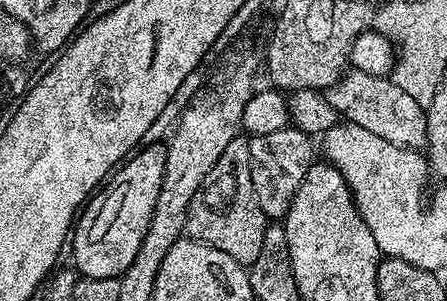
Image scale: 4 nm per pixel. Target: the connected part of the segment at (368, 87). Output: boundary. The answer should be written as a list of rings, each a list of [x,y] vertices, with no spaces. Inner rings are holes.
[[[351,69],[343,73],[338,85],[331,86],[324,95],[332,108],[336,108],[349,125],[368,128],[368,132],[388,140],[388,144],[417,151],[425,147],[426,111],[419,102],[412,100],[412,96],[408,96],[408,92],[404,92],[404,88],[394,82],[393,77],[368,76],[364,72]]]

